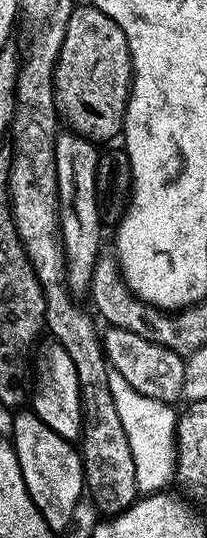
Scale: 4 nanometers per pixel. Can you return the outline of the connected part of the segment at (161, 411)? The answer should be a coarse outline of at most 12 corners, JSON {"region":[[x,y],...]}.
{"region":[[109,371],[139,491],[176,474],[177,409]]}

